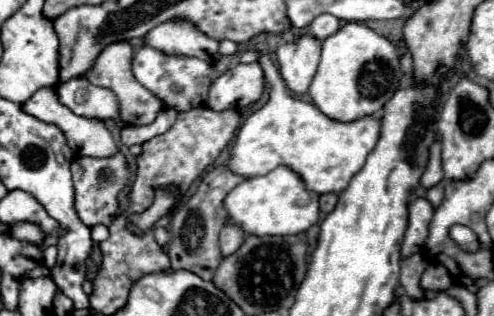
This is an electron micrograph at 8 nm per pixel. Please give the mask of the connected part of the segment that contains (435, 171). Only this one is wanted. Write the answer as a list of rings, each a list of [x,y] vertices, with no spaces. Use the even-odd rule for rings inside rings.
[[[439,141],[431,147],[431,157],[429,157],[429,165],[421,177],[421,185],[425,189],[435,187],[439,181],[443,181],[443,169],[441,169],[441,147]]]

